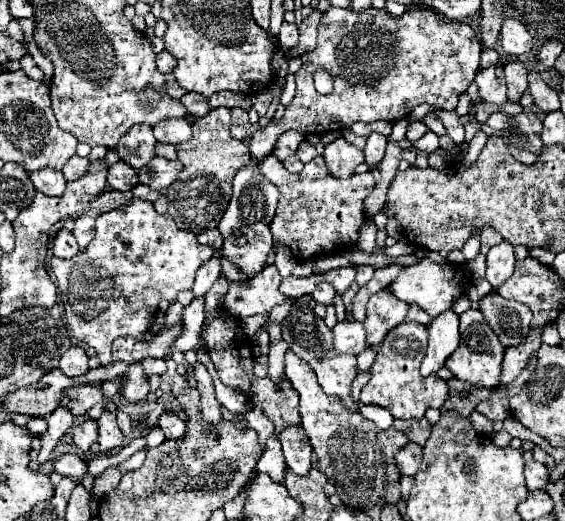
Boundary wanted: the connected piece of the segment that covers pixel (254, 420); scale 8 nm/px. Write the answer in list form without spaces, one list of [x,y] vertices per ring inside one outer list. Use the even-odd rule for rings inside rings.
[[[252,406],[246,412],[246,420],[258,432],[258,440],[262,440],[260,444],[262,444],[262,450],[264,450],[266,440],[274,434],[274,422],[264,414],[264,410],[260,406]]]

